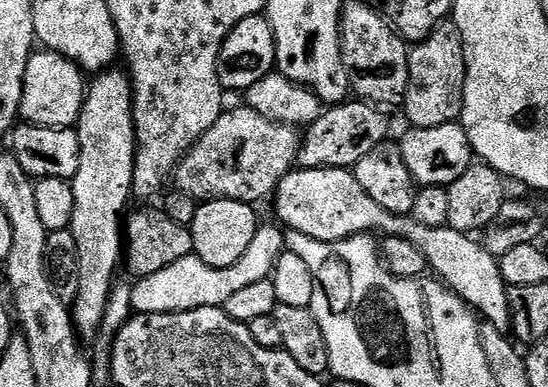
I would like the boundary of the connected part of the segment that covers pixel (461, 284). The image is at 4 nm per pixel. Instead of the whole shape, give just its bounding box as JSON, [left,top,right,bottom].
[273,167,511,329]

